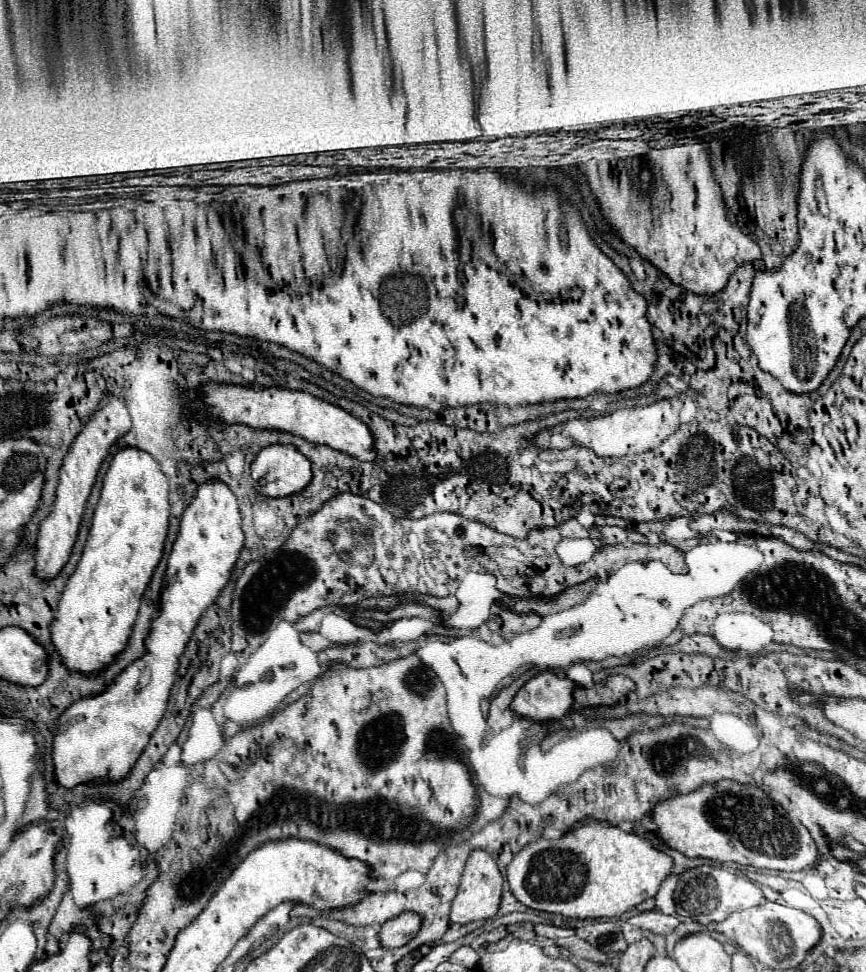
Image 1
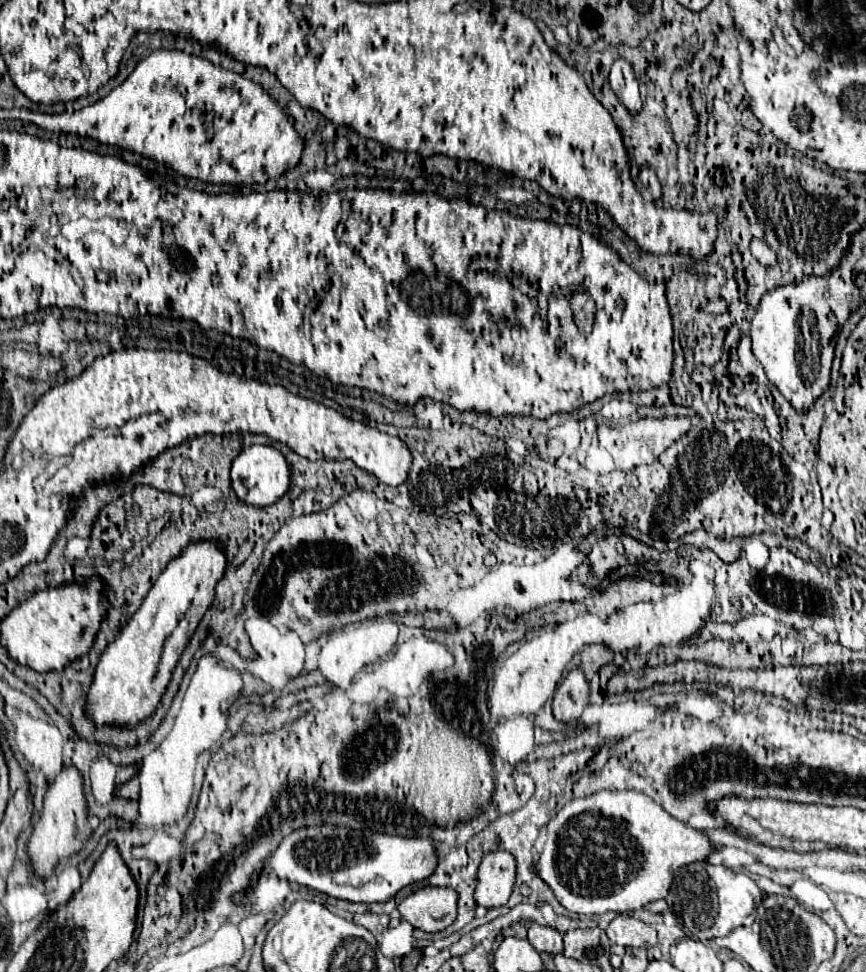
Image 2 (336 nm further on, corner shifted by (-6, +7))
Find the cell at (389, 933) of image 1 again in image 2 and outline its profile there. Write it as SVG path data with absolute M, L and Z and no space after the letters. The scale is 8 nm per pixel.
M423 887L399 905L401 917L423 931L443 931L457 917L457 893L447 887Z

